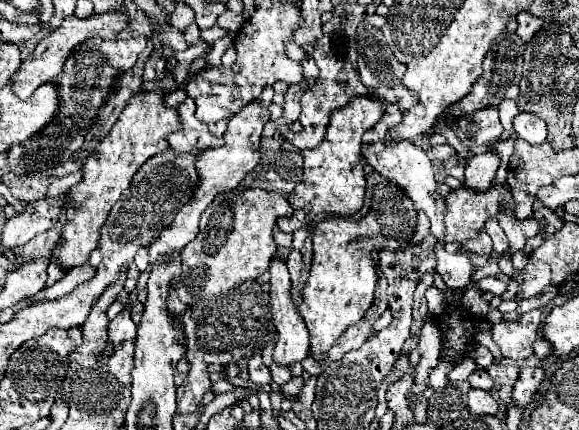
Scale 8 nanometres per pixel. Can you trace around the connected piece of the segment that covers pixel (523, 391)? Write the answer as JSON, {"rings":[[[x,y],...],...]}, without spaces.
{"rings":[[[535,366],[535,368],[525,368],[521,370],[519,374],[519,380],[515,382],[515,388],[513,388],[513,398],[515,398],[515,404],[519,404],[521,408],[525,408],[533,394],[537,392],[541,380],[543,380],[545,372],[541,366]]]}

